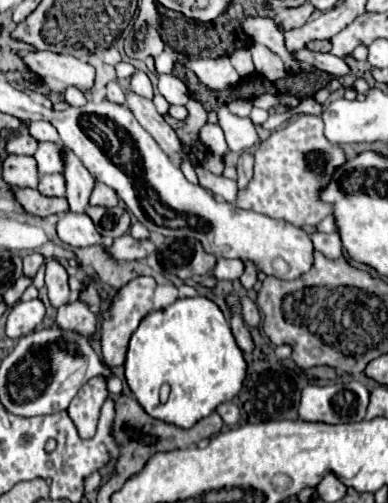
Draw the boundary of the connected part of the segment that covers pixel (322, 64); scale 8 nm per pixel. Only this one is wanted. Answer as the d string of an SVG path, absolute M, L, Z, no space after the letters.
M302 48L300 52L294 52L294 58L302 60L302 62L308 62L308 64L316 66L318 70L328 72L332 76L346 76L346 74L350 74L348 64L342 58L334 56L334 54L320 54L320 52L310 52L310 50Z

